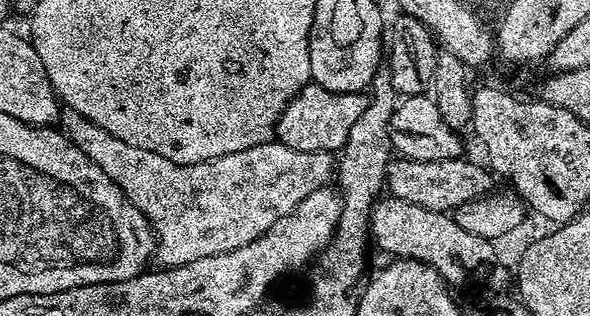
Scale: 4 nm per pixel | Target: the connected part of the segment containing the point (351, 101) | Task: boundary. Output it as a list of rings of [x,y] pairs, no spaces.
[[[309,83],[285,107],[278,123],[275,124],[275,137],[281,143],[285,143],[285,147],[293,147],[293,151],[334,154],[347,144],[349,131],[353,122],[365,111],[367,98],[366,92],[325,91],[325,87]]]

